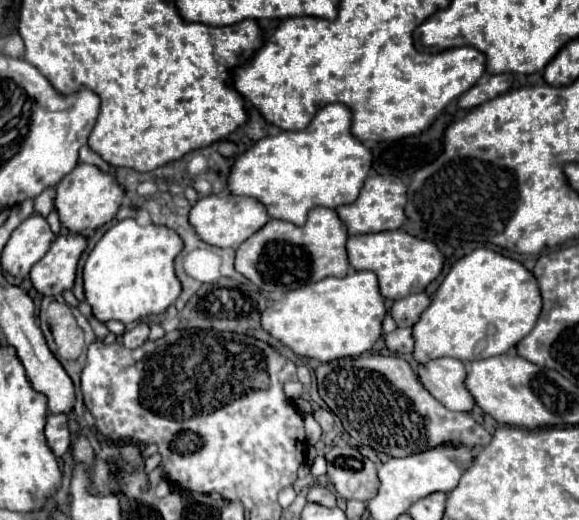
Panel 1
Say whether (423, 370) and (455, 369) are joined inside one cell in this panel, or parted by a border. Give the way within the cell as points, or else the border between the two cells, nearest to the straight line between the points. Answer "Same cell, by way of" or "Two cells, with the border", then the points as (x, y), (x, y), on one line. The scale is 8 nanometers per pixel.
Same cell, by way of (447, 388)

